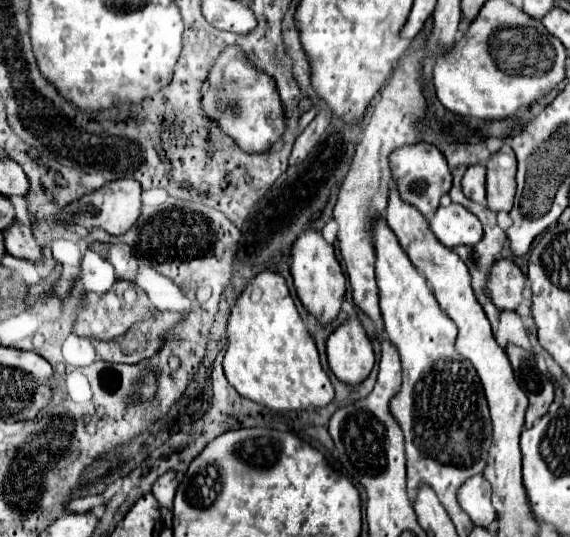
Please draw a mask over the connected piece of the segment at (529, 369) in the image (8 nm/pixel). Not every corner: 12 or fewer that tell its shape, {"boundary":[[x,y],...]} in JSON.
{"boundary":[[516,344],[504,350],[518,386],[528,396],[524,428],[548,412],[554,386],[532,352]]}

